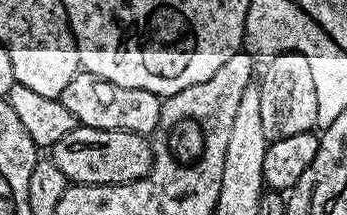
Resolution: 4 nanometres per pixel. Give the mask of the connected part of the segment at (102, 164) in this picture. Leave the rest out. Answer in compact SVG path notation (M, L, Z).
M76 125L49 149L49 160L64 174L68 184L109 185L145 177L151 168L151 140L148 136Z

